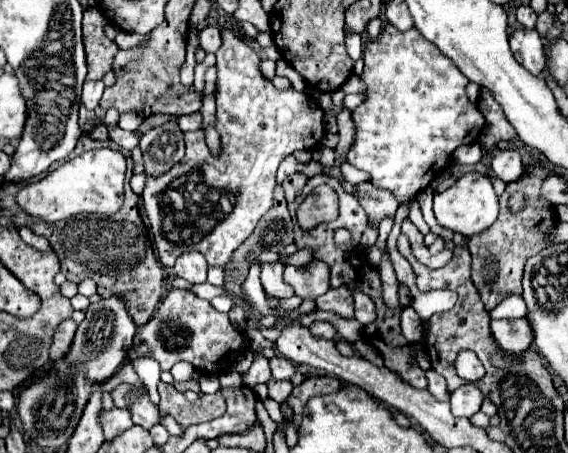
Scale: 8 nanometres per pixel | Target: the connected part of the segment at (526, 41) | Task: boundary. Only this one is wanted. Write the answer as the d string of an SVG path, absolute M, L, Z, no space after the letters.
M519 27L509 35L509 45L515 59L533 75L541 75L545 67L545 45L535 29Z

